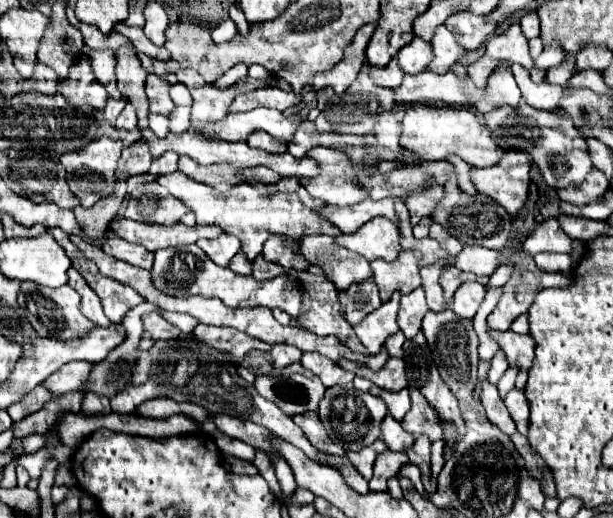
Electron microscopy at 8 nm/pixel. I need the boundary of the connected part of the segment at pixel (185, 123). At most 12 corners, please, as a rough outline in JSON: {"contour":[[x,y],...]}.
{"contour":[[174,107],[170,131],[182,134],[190,129],[190,107]]}

